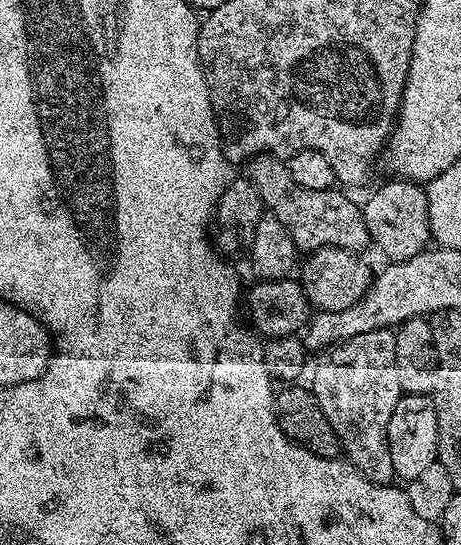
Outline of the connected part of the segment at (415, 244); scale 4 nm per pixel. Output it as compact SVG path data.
M404 180L385 182L366 202L363 202L365 223L374 247L378 246L389 262L405 262L411 256L419 256L430 245L429 205L425 186Z

